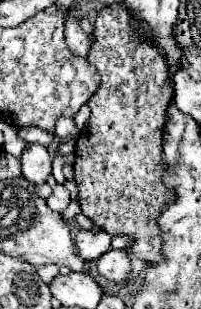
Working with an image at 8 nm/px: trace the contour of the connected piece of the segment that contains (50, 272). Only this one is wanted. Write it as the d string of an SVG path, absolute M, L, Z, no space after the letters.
M42 264L42 266L36 266L36 270L38 270L38 276L40 276L46 284L50 284L50 280L60 272L60 268L58 268L56 264Z

